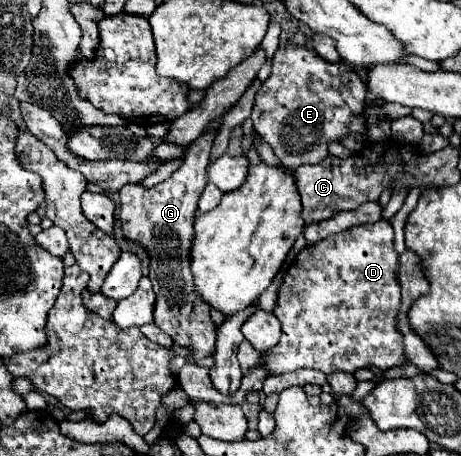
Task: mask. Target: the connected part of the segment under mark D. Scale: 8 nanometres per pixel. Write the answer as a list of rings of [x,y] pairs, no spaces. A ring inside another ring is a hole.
[[[383,219],[369,227],[353,227],[341,235],[305,247],[297,261],[285,271],[283,285],[273,310],[281,322],[281,339],[275,347],[263,353],[267,375],[281,375],[303,367],[323,371],[325,375],[343,371],[355,373],[357,369],[375,367],[387,371],[407,363],[403,351],[403,333],[397,329],[397,315],[401,307],[401,287],[397,281],[399,255],[393,249],[393,227]]]

